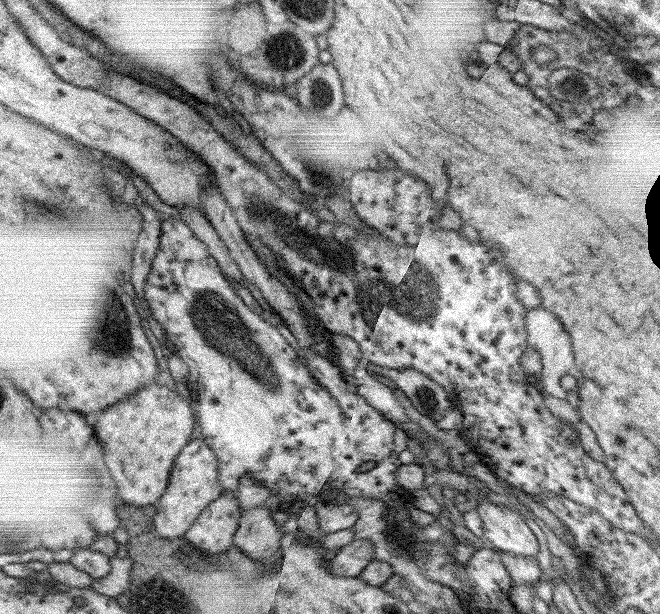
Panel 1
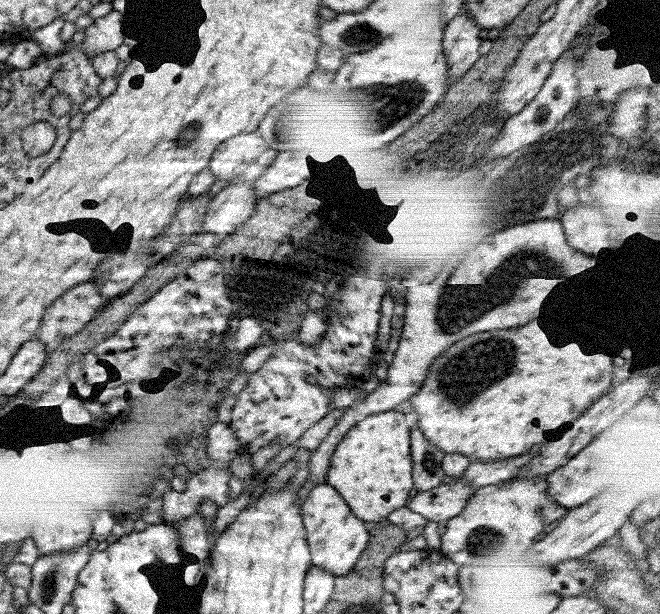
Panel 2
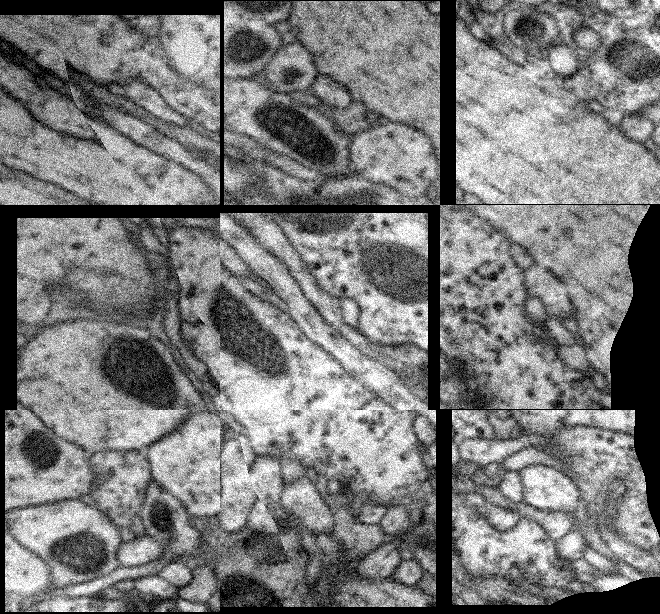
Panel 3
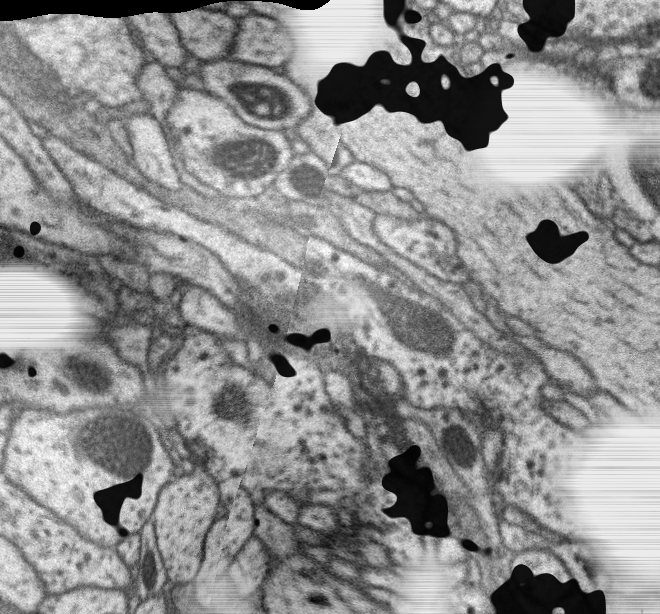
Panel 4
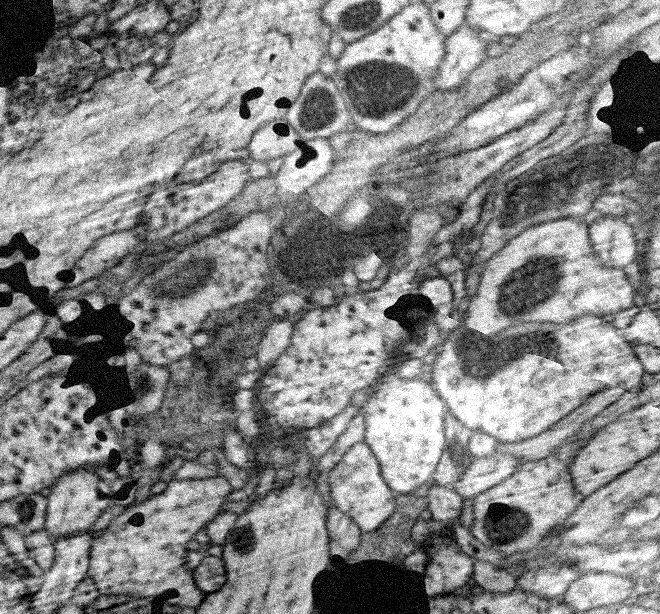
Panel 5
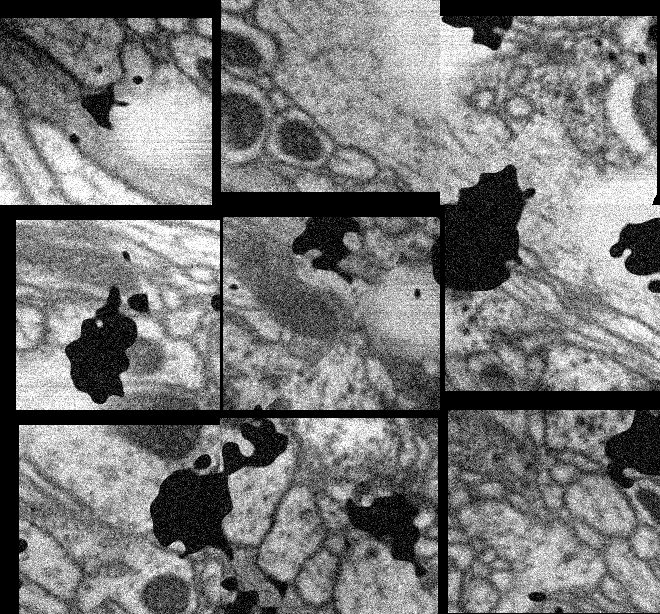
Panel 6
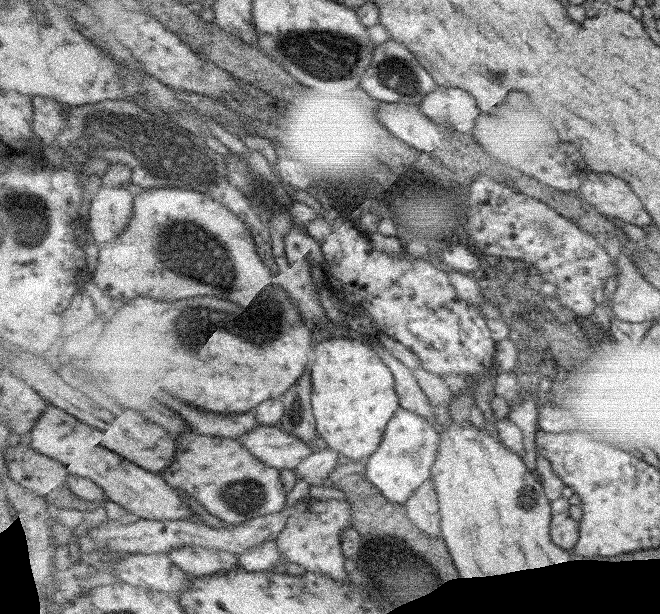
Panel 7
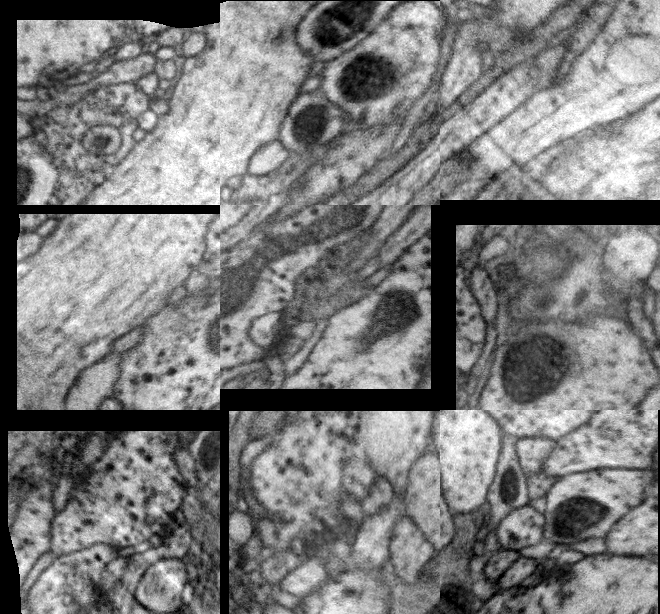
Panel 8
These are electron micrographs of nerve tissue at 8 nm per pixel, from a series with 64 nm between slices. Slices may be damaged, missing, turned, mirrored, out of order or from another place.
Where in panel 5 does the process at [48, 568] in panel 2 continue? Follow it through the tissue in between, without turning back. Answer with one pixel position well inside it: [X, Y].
[69, 564]

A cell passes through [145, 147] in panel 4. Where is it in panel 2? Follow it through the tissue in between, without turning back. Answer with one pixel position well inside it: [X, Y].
[460, 42]

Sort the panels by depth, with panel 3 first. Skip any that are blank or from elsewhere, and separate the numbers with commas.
3, 1, 8, 4, 6, 5, 7, 2

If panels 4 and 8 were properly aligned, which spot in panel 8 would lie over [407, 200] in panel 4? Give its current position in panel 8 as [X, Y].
[237, 187]

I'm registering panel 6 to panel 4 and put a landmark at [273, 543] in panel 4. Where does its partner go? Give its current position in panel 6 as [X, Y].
[345, 545]

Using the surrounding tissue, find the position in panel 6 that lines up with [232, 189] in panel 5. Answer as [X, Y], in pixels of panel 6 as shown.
[367, 253]

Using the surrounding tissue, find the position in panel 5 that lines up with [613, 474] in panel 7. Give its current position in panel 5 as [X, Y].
[153, 523]

